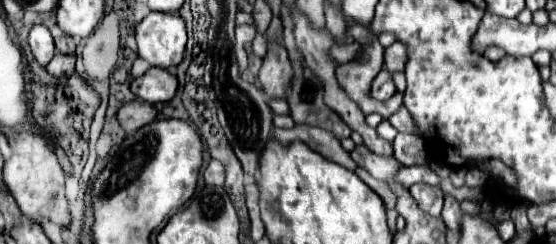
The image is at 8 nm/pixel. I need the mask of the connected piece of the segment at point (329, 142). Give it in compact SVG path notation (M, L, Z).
M299 124L291 130L281 130L281 128L275 128L273 136L277 140L281 140L283 144L289 144L293 140L301 140L305 142L309 148L317 150L321 156L325 156L327 160L331 162L337 162L349 170L357 170L359 166L353 162L351 154L347 150L343 150L341 142L327 130L321 130L321 128L313 128L313 126L305 126L305 124Z

